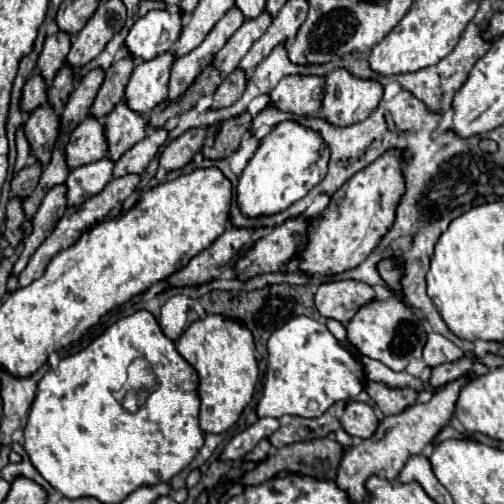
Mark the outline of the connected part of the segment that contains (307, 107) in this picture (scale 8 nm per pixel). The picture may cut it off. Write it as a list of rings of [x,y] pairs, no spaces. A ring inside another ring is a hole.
[[[285,76],[269,94],[273,106],[295,112],[297,116],[311,116],[321,110],[325,96],[325,76]]]

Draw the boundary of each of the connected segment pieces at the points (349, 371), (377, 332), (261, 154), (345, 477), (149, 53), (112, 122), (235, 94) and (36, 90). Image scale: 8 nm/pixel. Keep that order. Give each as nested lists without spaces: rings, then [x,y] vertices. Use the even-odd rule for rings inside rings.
[[[297,316],[275,330],[267,342],[269,364],[263,398],[257,404],[257,414],[281,418],[295,414],[303,418],[319,418],[331,404],[355,398],[365,386],[361,364],[339,346],[337,338],[323,322],[307,316]]]
[[[391,256],[391,258],[383,258],[377,264],[379,276],[383,278],[383,282],[387,284],[391,296],[387,300],[379,300],[373,298],[371,302],[363,304],[357,314],[345,324],[347,330],[347,342],[351,342],[357,352],[361,356],[373,358],[383,362],[385,366],[389,366],[391,370],[399,372],[405,370],[407,364],[417,358],[421,360],[423,354],[423,346],[427,342],[427,332],[421,324],[421,320],[413,314],[413,308],[405,302],[403,296],[403,288],[401,288],[401,278],[403,278],[403,258],[399,256]]]
[[[285,120],[273,126],[261,146],[245,166],[237,184],[237,202],[247,216],[271,216],[301,200],[327,174],[329,146],[319,132],[305,128],[297,120]]]
[[[457,378],[457,380],[449,382],[443,390],[435,392],[433,398],[427,404],[413,404],[405,412],[385,418],[371,438],[357,442],[355,446],[351,446],[345,452],[345,456],[343,456],[343,460],[337,468],[335,484],[343,492],[347,492],[351,502],[365,502],[367,500],[365,480],[369,476],[381,476],[381,478],[387,478],[387,480],[395,480],[399,476],[401,468],[405,466],[407,458],[415,456],[415,454],[421,454],[431,444],[431,440],[439,434],[439,430],[445,424],[449,424],[449,420],[453,416],[453,410],[455,410],[459,390],[465,384],[467,384],[465,378]]]
[[[151,10],[145,16],[141,16],[129,36],[127,36],[127,48],[131,52],[131,56],[137,60],[151,60],[163,52],[167,52],[169,48],[173,48],[173,44],[179,40],[181,34],[181,24],[183,22],[183,14],[177,12],[169,12],[169,10]]]
[[[121,100],[105,118],[107,142],[109,142],[109,158],[119,160],[133,144],[145,138],[147,120],[143,114],[131,110],[125,100]]]
[[[235,68],[229,76],[225,76],[221,86],[215,90],[213,108],[227,108],[227,106],[235,104],[235,100],[239,100],[241,94],[245,92],[245,86],[247,86],[245,70]]]
[[[35,70],[23,88],[21,108],[27,112],[33,112],[37,106],[43,106],[43,104],[47,104],[47,84],[45,84],[41,72]]]

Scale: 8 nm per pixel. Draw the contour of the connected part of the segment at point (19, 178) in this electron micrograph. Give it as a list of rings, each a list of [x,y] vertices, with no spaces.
[[[35,162],[31,166],[25,166],[23,170],[19,170],[11,182],[11,190],[15,196],[21,196],[21,198],[27,198],[37,182],[39,182],[39,176],[41,176],[41,170],[43,170],[43,164],[41,162]]]

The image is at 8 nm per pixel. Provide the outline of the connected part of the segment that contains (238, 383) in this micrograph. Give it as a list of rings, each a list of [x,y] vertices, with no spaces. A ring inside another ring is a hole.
[[[207,314],[203,320],[193,322],[177,340],[177,352],[197,370],[199,374],[199,426],[203,432],[221,434],[231,428],[243,408],[251,402],[253,390],[259,378],[259,368],[255,360],[255,344],[251,330],[231,318],[221,314]]]

